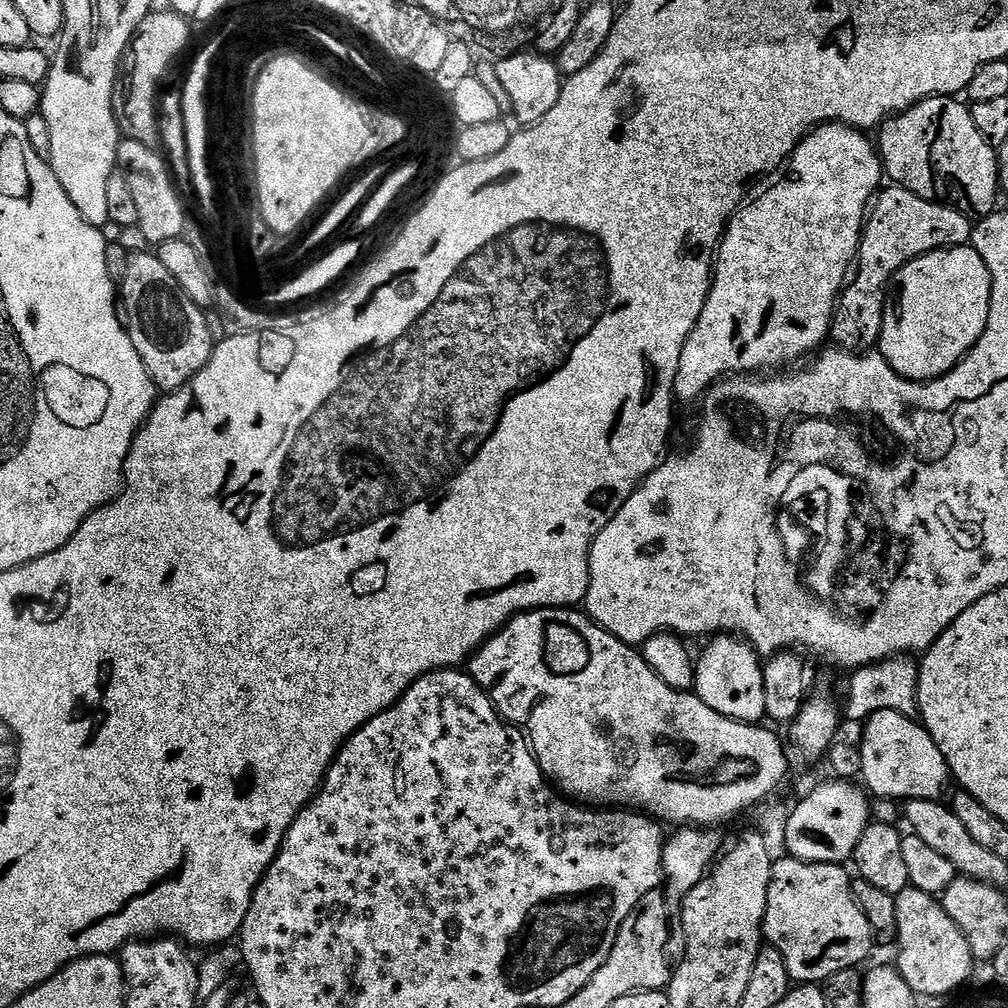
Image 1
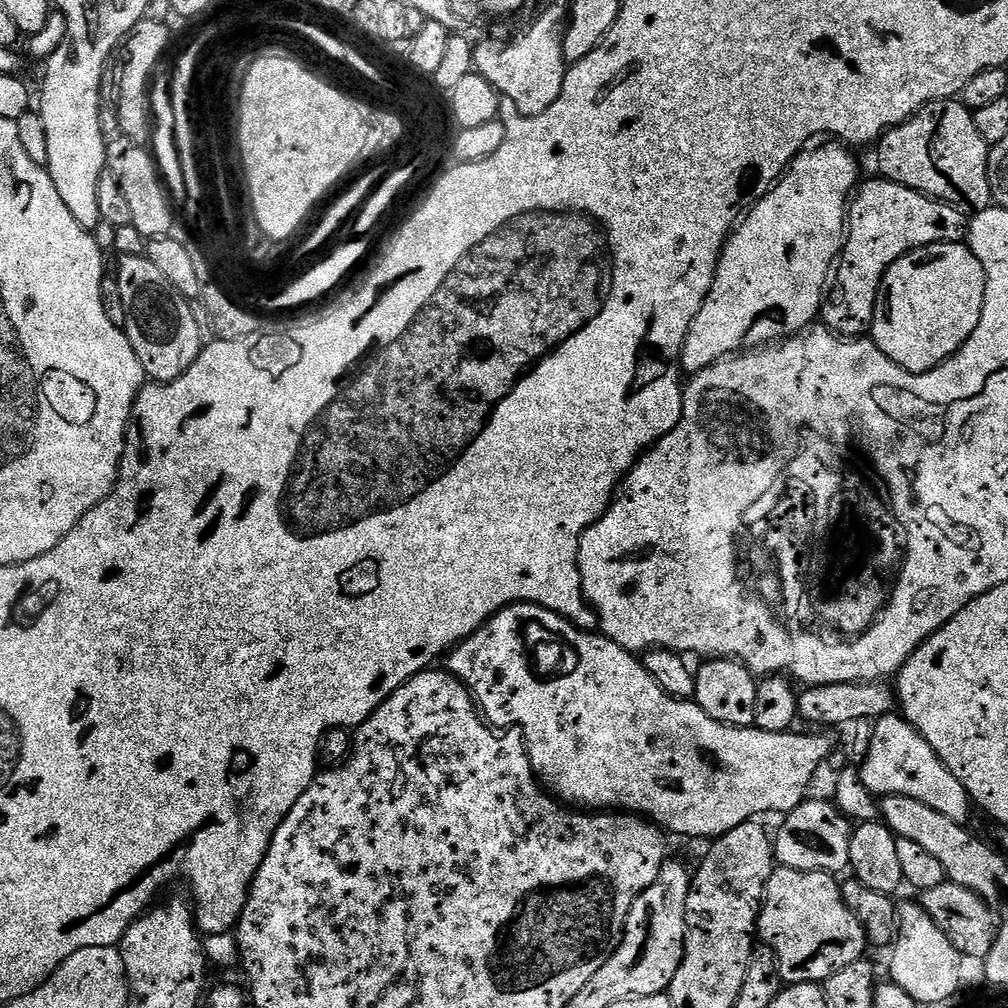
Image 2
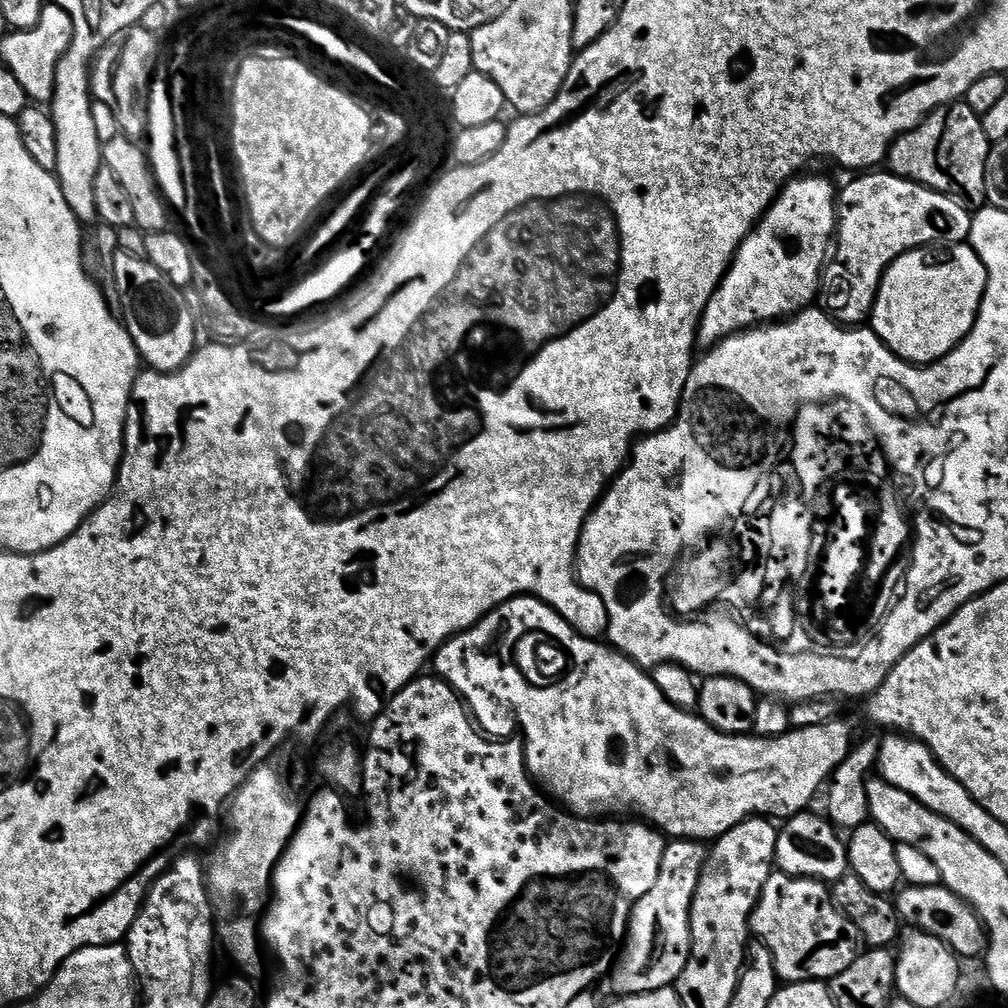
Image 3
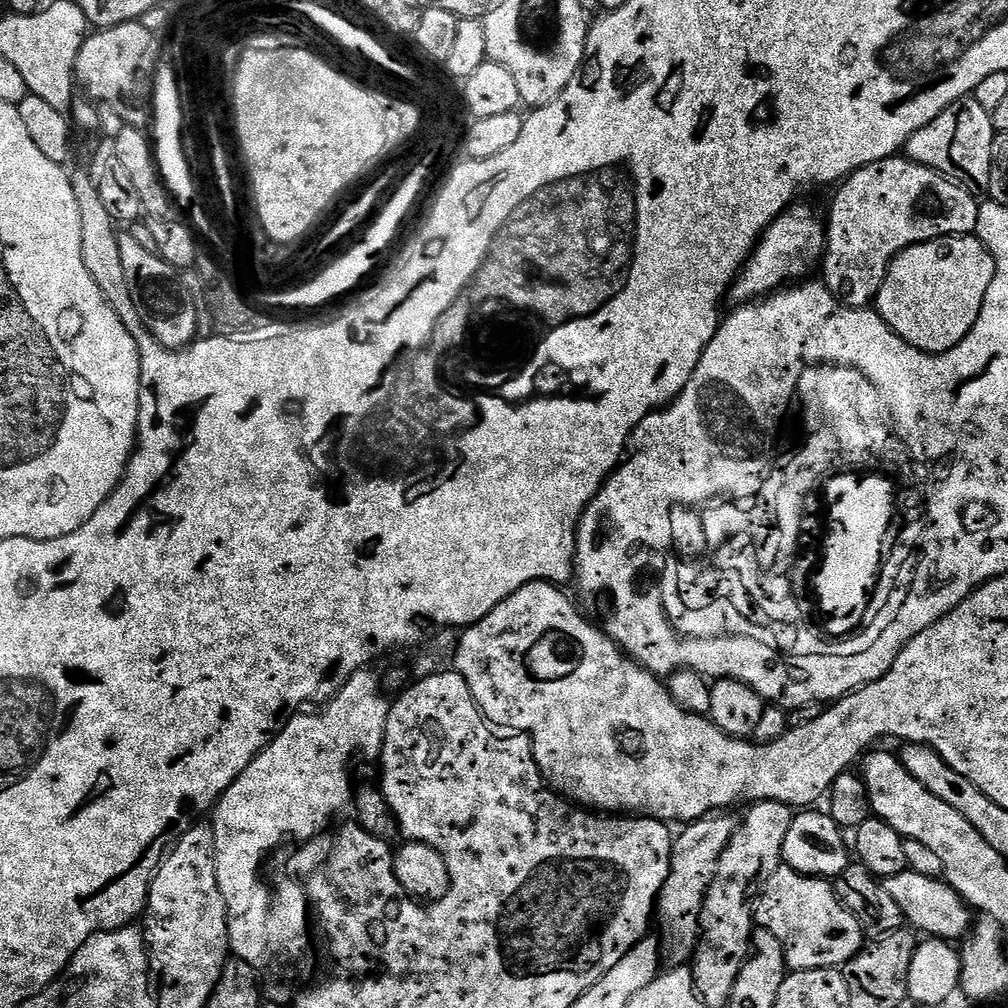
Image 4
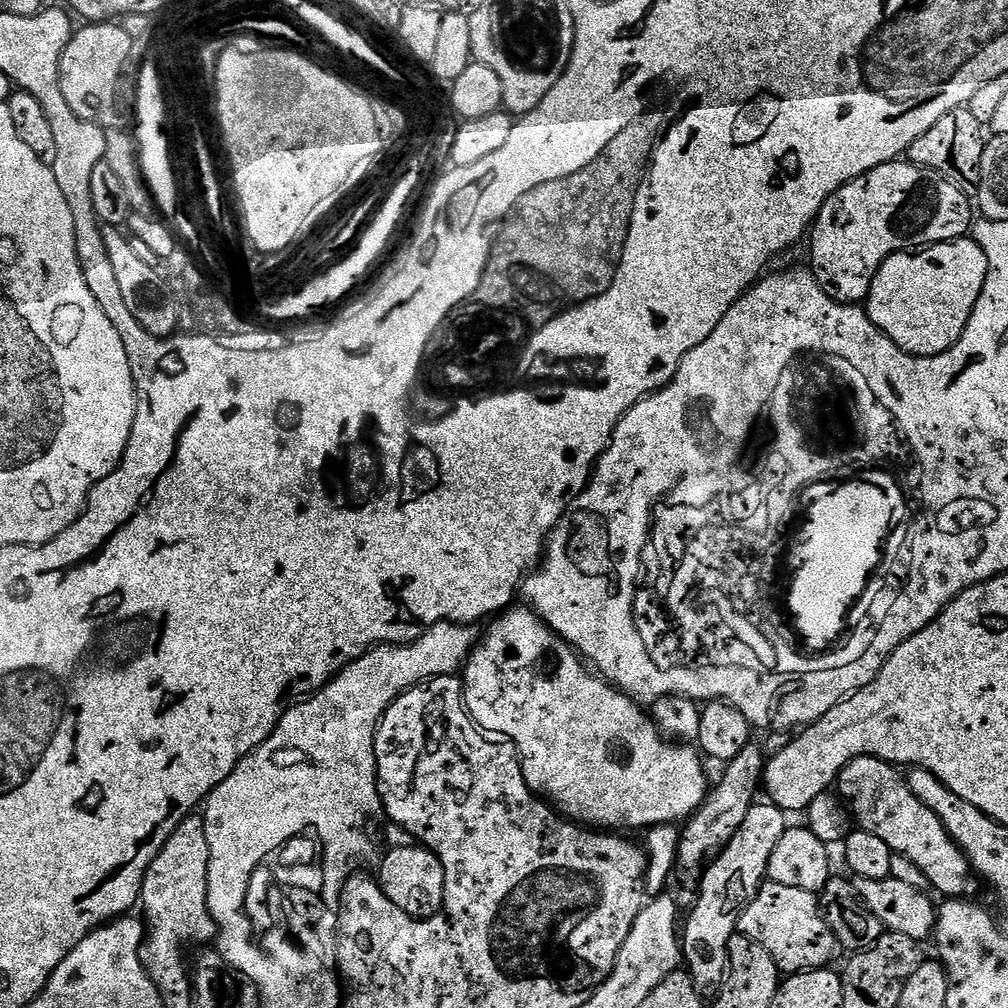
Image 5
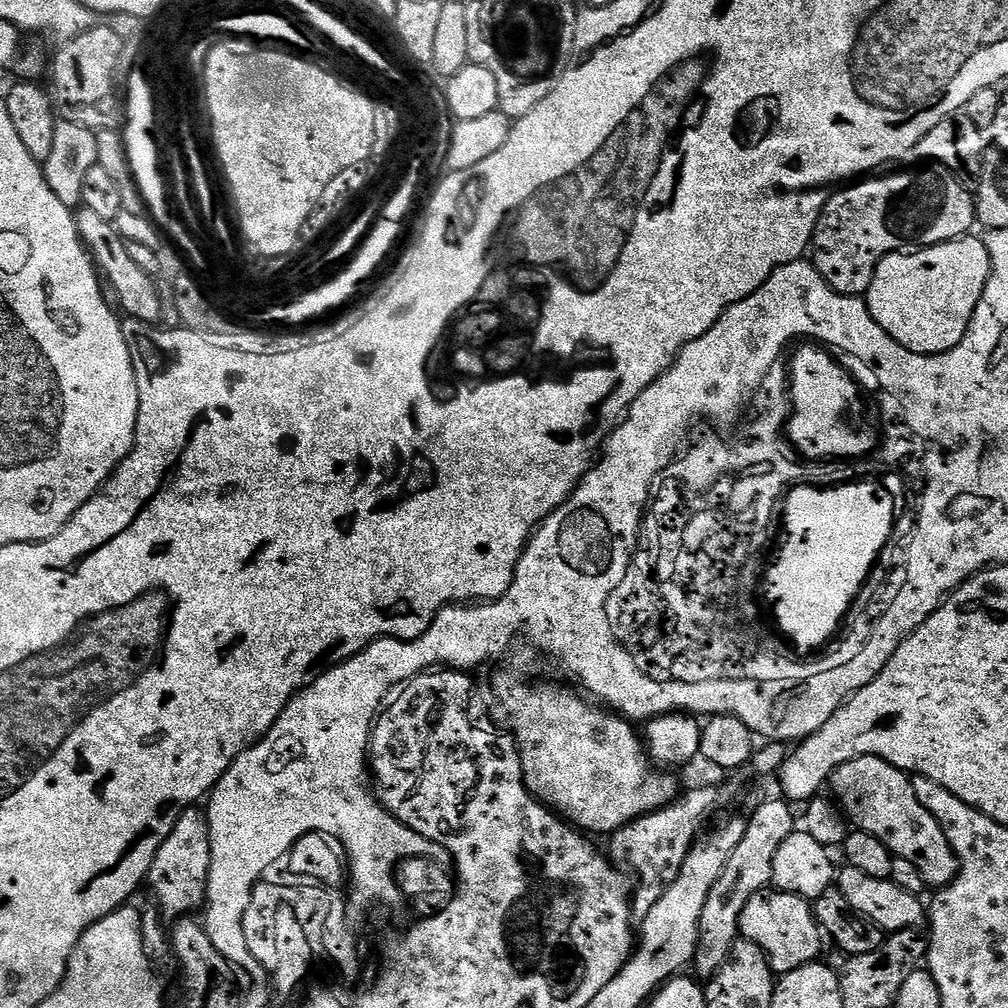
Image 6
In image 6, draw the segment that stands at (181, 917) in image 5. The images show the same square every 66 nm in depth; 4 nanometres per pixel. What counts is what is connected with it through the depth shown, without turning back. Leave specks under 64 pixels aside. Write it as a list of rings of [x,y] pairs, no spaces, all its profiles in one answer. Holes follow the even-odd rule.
[[[193,806],[180,815],[174,822],[174,830],[162,842],[158,854],[148,871],[147,883],[152,884],[156,895],[155,903],[172,918],[192,914],[196,907],[205,903],[208,894],[208,871],[212,861],[212,843],[210,842],[210,822],[203,807]],[[168,911],[168,912],[167,912]],[[184,912],[184,913],[183,913]]]

